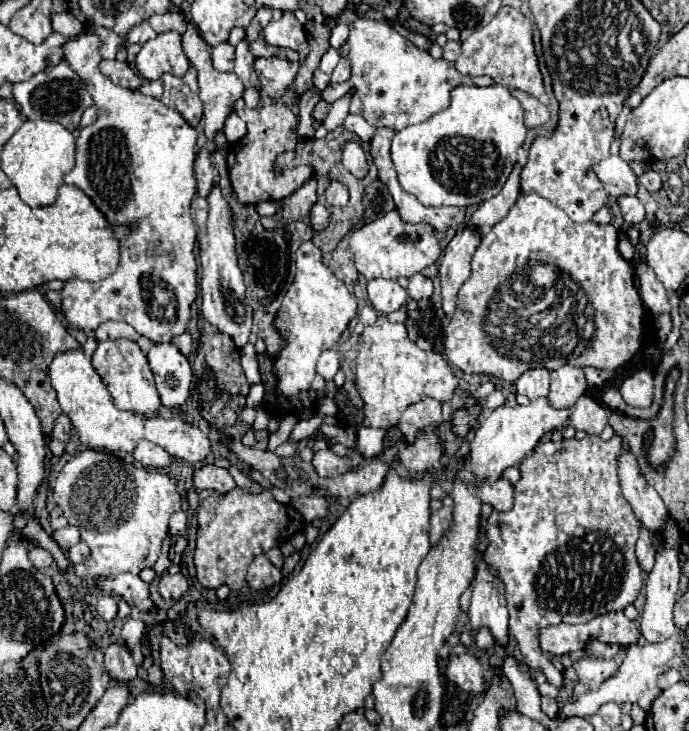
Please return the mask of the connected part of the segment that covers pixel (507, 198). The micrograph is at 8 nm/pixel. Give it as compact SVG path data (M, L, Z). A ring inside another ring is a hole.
M517 164L513 168L509 180L505 182L503 190L497 196L493 196L487 202L483 202L483 206L479 206L473 212L471 224L475 224L475 228L479 228L479 232L485 232L485 230L493 228L515 206L515 200L521 194L521 190L519 190L519 174L521 174L521 166Z

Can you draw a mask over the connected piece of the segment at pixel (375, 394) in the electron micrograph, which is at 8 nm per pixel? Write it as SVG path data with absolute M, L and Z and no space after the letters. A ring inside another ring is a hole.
M379 316L373 326L367 326L361 334L363 346L357 354L357 390L365 402L363 426L391 428L397 426L399 416L407 406L431 396L439 402L451 400L459 380L453 374L447 360L433 350L432 344L424 349L419 342L407 338L403 324L391 324L385 316Z

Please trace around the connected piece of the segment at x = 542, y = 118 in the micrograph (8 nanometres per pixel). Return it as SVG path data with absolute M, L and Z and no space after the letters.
M511 90L513 96L521 102L523 110L525 110L525 126L527 128L541 128L549 122L549 108L543 106L537 98L525 94L525 92L519 92L519 90Z

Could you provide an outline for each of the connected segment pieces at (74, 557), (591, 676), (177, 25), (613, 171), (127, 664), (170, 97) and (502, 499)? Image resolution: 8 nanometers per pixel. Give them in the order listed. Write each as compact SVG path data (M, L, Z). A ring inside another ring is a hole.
M81 540L79 544L75 544L75 546L71 546L71 548L67 550L67 558L69 558L71 564L83 562L87 556L89 556L89 548L87 548L87 544L83 544L83 540Z
M615 656L611 660L579 660L573 664L575 672L579 674L579 682L591 690L597 690L603 680L607 680L619 666L623 656Z
M175 8L169 10L169 12L165 12L165 14L153 14L149 18L149 24L151 26L163 26L163 30L175 30L179 34L185 34L185 30L187 30L187 18L185 18L185 14L179 12L179 10L175 10Z
M609 156L591 168L593 174L601 180L607 194L611 198L619 198L625 194L637 194L637 176L631 170L629 162L621 156Z
M113 642L107 646L105 650L105 668L109 670L109 676L113 680L133 680L137 676L137 664L133 662L129 650L119 644Z
M193 66L182 78L165 73L155 82L145 82L141 86L141 92L145 96L165 100L167 106L177 106L179 102L179 114L191 126L197 126L203 116L203 104L199 100L199 86L197 86L197 72Z
M505 478L479 484L479 488L477 488L479 500L491 504L495 510L509 510L513 506L513 502L509 500L507 494L509 494L509 480L505 480Z

